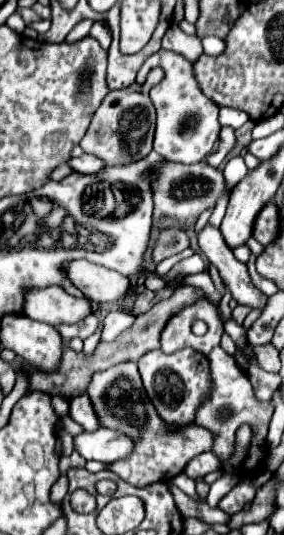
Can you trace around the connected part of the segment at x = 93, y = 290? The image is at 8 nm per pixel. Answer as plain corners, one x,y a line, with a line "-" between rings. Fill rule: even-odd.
85,259
65,263
63,267
67,279
91,301
113,303
125,297
131,283
127,277
121,277
117,271
95,265

